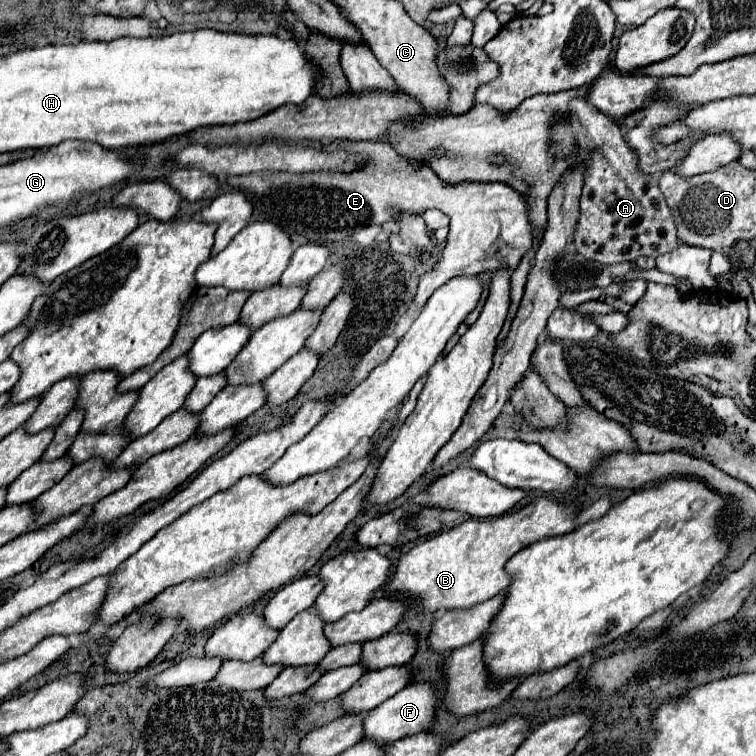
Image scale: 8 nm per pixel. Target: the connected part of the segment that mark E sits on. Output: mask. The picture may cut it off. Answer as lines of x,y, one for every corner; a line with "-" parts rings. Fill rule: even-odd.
331,141
323,147
325,151
353,151
367,155
369,161
365,161
365,167
359,165
357,169
345,173
345,171
317,171
317,173
287,173
287,171
265,171
265,173
249,173
249,175
229,175
227,185
237,191
245,191
249,201
255,207
255,213
259,213
263,219
275,221
285,231
293,231
297,235
303,235
309,243
331,243
345,239
353,229
365,227
365,225
383,225
385,221
391,221
391,207
419,213
425,209
439,209
451,219
451,231
445,241
445,247
439,255
437,265
425,273
419,281
419,289
415,295
415,305
423,307
427,299
433,295
435,289
445,285
453,277
467,277
477,275
481,271
495,271
501,265
509,265
513,271
523,255
533,247
535,239
539,237
539,231
533,227
529,219
529,203
527,197
515,191
513,187
505,183
459,183
459,185
445,185
439,181
439,177
431,171
431,167
417,167
405,161
389,143
373,143
373,141

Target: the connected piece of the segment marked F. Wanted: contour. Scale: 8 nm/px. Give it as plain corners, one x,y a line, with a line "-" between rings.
417,683
417,685
407,685
401,689
397,695
389,697
385,703
381,703
377,709
369,711
363,717
363,739
373,741
379,747
391,745
393,741
405,737
405,735
415,735
425,731
431,721
433,721
433,711
435,711
437,697
433,693
433,687
429,683

